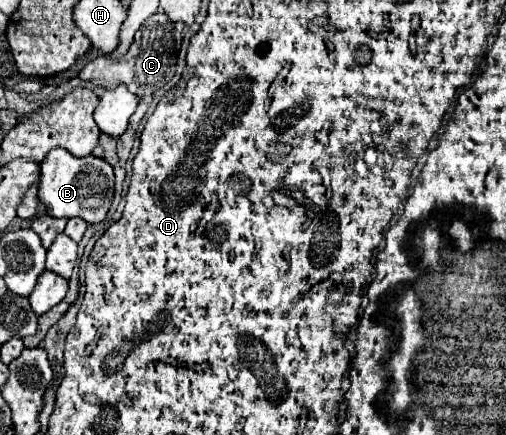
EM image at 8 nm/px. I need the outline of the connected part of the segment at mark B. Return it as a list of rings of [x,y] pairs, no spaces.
[[[52,150],[40,164],[40,202],[54,218],[82,218],[88,224],[102,222],[114,198],[114,170],[96,156],[76,158],[68,150]]]

